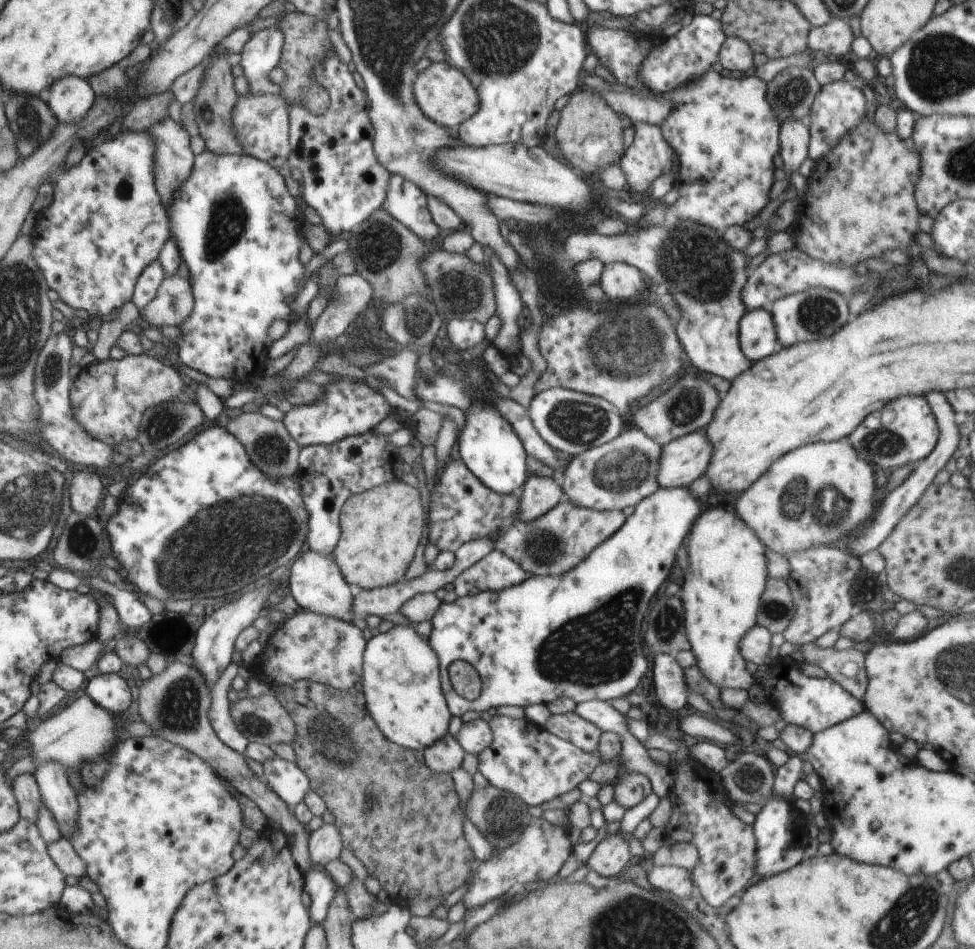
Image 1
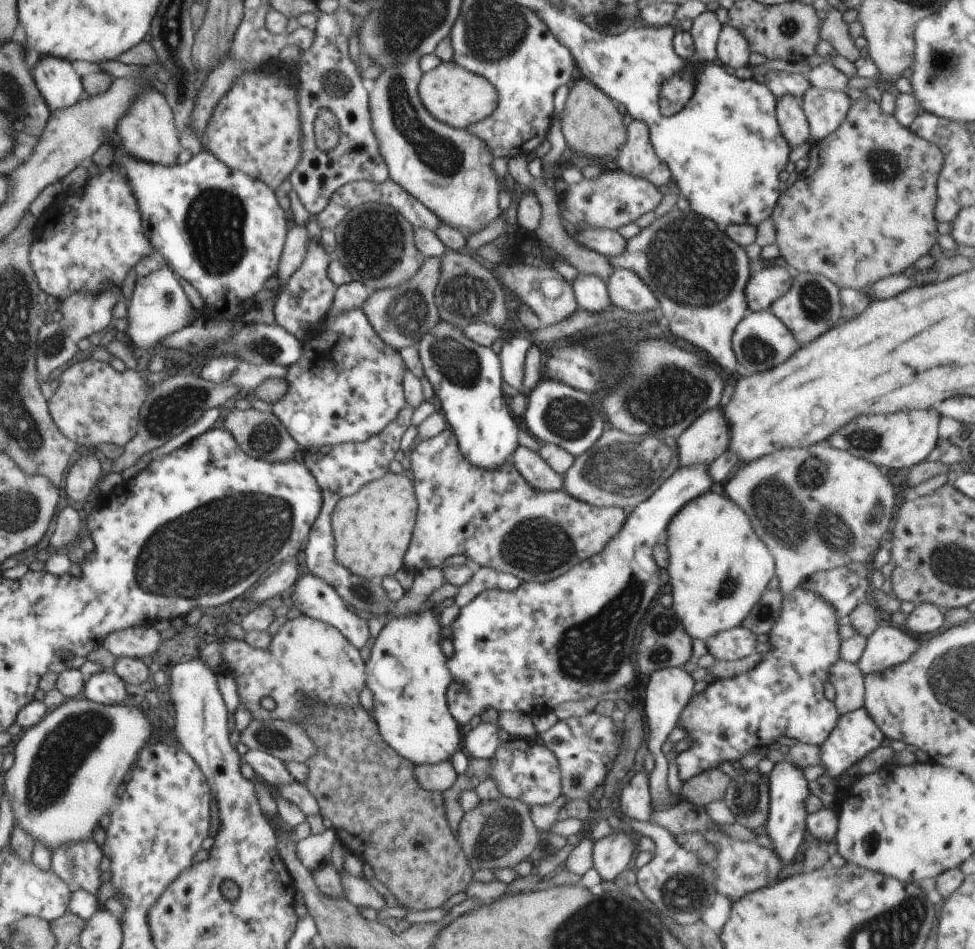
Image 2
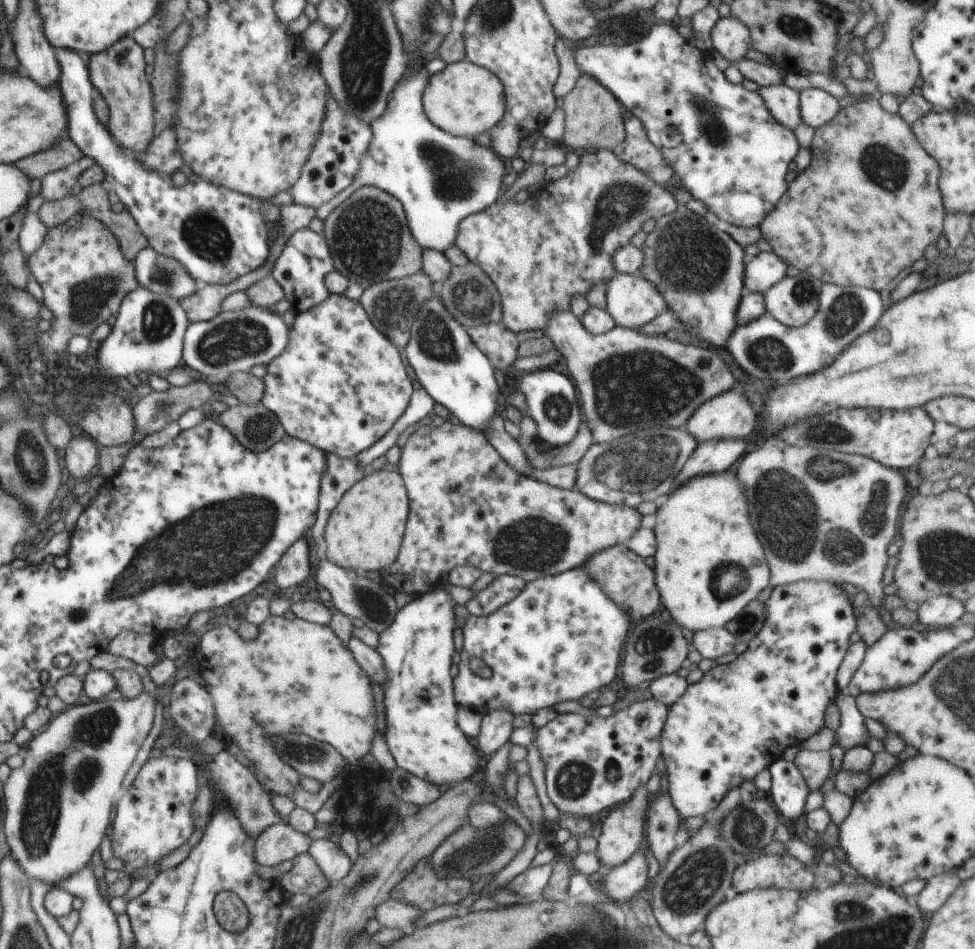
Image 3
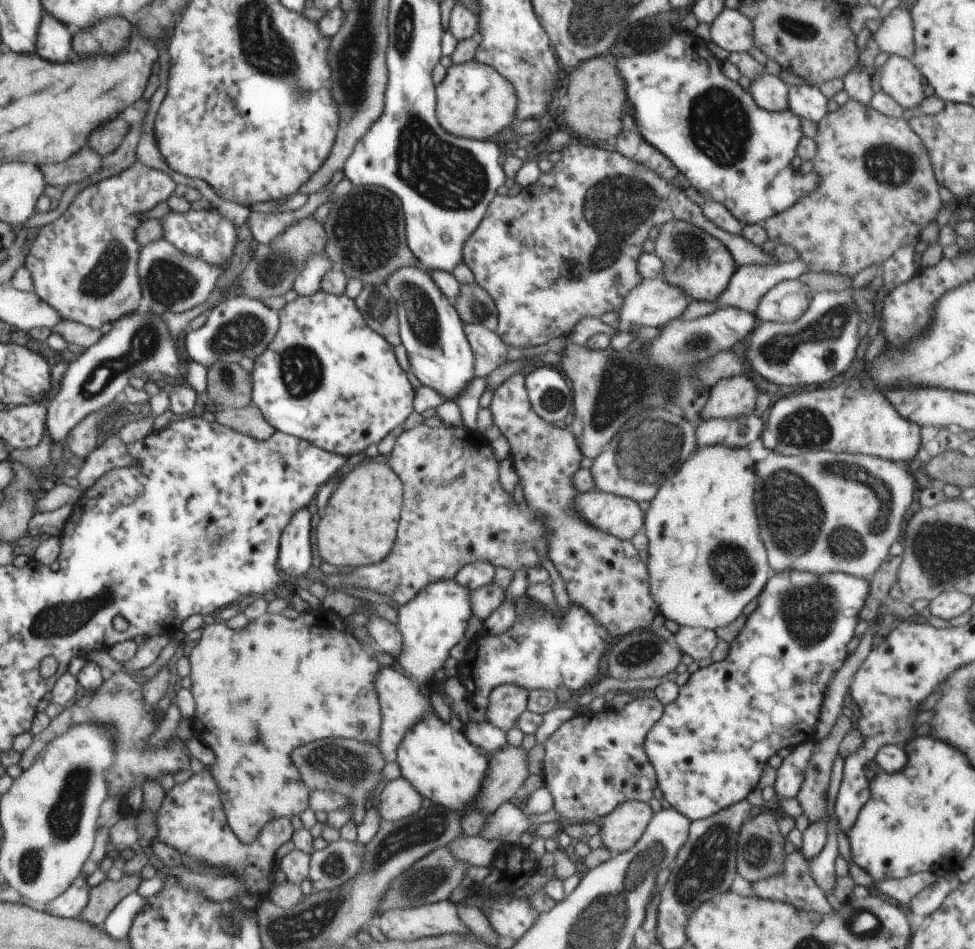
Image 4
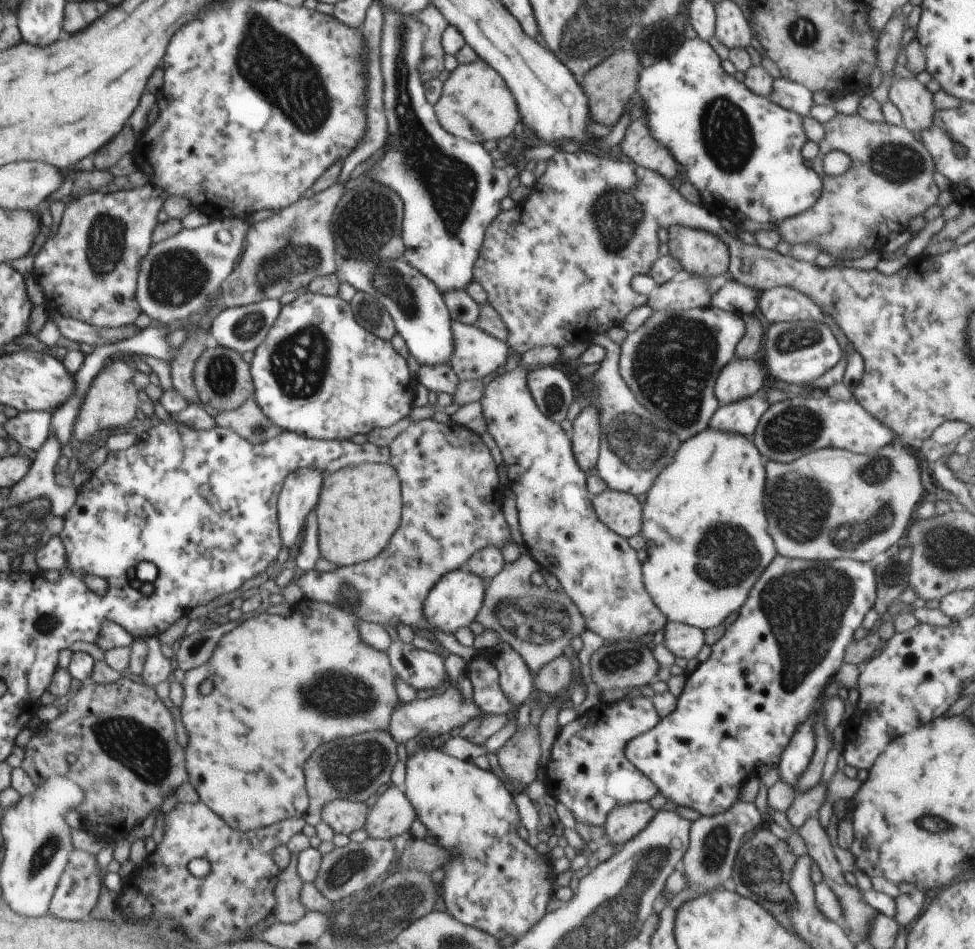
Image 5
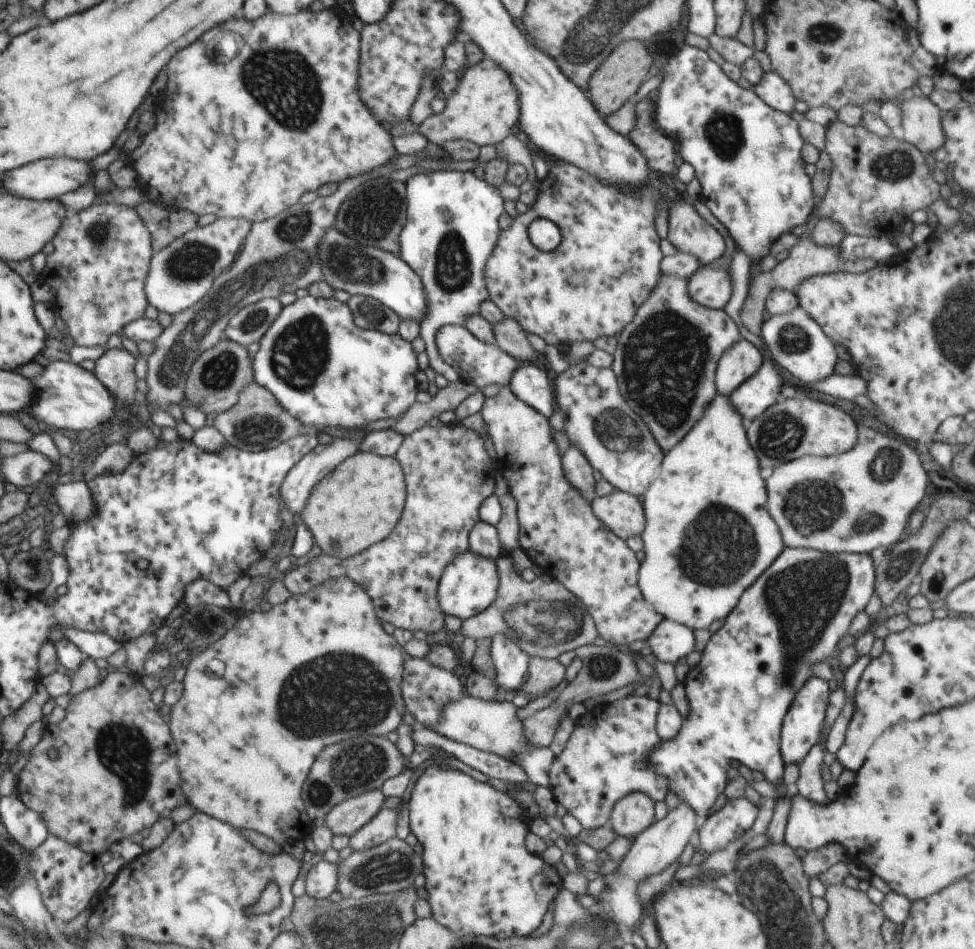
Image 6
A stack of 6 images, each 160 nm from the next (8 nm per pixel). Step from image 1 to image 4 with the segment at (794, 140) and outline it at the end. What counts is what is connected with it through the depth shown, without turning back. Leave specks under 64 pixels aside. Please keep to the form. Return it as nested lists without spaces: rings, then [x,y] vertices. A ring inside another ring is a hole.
[[[764,71],[759,77],[751,80],[749,93],[759,107],[769,111],[783,111],[789,108],[788,86],[779,77]]]

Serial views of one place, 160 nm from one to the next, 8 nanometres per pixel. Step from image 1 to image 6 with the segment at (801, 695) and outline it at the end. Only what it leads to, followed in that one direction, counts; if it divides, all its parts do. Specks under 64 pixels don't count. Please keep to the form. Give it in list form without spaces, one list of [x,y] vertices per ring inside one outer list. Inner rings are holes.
[[[784,548],[780,556],[776,558],[776,562],[754,582],[754,586],[750,586],[750,590],[746,590],[746,594],[742,594],[742,598],[738,600],[738,606],[735,606],[730,613],[725,616],[724,625],[711,635],[710,640],[706,643],[704,650],[701,652],[700,662],[689,668],[682,682],[685,687],[685,693],[690,704],[690,711],[687,720],[683,721],[683,728],[673,738],[672,741],[662,741],[649,753],[649,763],[657,772],[660,778],[666,777],[671,784],[670,790],[674,790],[680,801],[690,805],[698,816],[698,828],[702,826],[704,820],[708,816],[708,810],[714,806],[716,797],[724,792],[728,782],[726,780],[726,772],[731,766],[730,762],[740,762],[741,766],[746,766],[754,772],[762,772],[765,776],[764,781],[769,781],[777,789],[775,800],[782,801],[786,796],[786,785],[783,783],[783,770],[785,762],[783,761],[780,741],[781,728],[784,715],[790,708],[790,703],[794,695],[802,688],[803,682],[812,676],[810,666],[818,660],[826,660],[826,656],[831,656],[836,650],[836,644],[840,642],[840,638],[844,638],[848,633],[850,621],[857,612],[862,612],[866,608],[870,597],[875,592],[875,567],[870,554],[858,553],[827,553],[819,550],[807,548]]]

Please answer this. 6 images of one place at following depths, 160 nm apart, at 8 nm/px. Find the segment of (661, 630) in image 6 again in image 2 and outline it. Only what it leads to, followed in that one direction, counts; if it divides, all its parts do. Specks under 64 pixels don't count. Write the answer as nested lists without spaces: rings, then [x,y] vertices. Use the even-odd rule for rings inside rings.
[[[734,627],[720,631],[717,635],[711,636],[706,642],[707,652],[718,660],[738,660],[755,654],[756,635],[748,629]]]

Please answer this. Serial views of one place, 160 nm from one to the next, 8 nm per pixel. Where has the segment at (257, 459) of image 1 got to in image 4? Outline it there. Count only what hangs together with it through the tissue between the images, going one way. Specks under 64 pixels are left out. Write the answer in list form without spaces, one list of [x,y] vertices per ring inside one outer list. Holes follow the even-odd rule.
[[[254,404],[239,409],[226,407],[225,410],[220,410],[214,415],[218,424],[258,440],[270,438],[276,432],[263,417],[263,412]]]

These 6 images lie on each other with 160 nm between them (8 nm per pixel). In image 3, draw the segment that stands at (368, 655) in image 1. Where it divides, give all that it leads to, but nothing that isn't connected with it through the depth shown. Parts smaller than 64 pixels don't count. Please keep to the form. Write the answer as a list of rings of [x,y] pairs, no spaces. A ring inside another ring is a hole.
[[[444,583],[433,586],[429,592],[418,595],[400,608],[394,621],[379,636],[376,650],[386,666],[384,680],[385,739],[397,767],[417,778],[428,780],[434,786],[460,783],[480,775],[484,758],[476,747],[471,747],[457,724],[458,706],[454,700],[453,679],[450,675],[454,658],[454,628],[459,619],[454,614],[455,601],[446,592]]]

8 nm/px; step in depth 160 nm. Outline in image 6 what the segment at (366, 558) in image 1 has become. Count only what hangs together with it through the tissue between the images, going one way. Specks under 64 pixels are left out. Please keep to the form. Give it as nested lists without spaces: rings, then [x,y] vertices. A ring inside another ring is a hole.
[[[358,451],[331,470],[314,488],[301,510],[303,523],[311,530],[322,553],[347,559],[374,543],[380,542],[394,530],[405,505],[407,490],[402,465],[395,456],[382,456],[372,451]]]

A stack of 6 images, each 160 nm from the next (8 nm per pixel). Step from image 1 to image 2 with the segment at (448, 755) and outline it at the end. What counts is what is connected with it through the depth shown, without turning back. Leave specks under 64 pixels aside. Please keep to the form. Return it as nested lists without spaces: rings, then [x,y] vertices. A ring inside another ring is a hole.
[[[451,760],[437,765],[415,766],[412,774],[421,788],[431,794],[444,794],[458,778],[452,769]]]

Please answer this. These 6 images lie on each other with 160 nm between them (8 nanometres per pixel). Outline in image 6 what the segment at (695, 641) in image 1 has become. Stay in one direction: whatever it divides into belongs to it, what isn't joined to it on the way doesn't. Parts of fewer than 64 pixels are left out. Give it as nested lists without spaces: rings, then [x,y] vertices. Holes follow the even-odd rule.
[[[714,395],[697,424],[664,455],[658,474],[643,495],[646,524],[641,537],[645,554],[637,585],[660,616],[693,631],[708,629],[712,622],[730,613],[742,590],[784,550],[780,530],[766,510],[767,488],[760,476],[758,457],[749,443],[746,422],[728,395]]]

